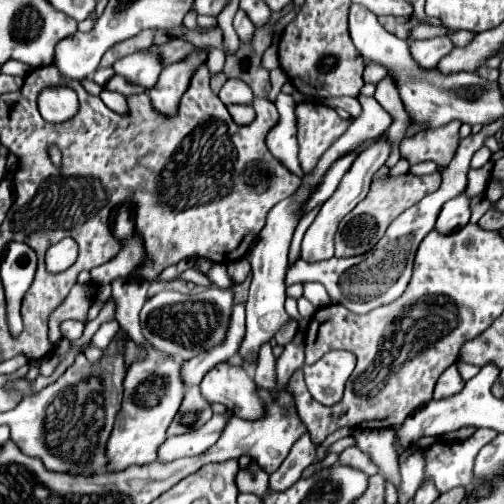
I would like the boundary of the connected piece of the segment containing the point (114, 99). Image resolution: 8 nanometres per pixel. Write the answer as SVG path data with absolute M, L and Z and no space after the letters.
M104 88L100 98L114 112L118 112L118 114L126 114L128 112L128 104L126 104L126 98L122 98L122 94L110 94L110 90Z

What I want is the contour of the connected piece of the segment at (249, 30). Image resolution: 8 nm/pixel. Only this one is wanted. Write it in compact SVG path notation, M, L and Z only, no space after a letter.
M242 10L236 12L234 16L234 30L240 36L242 44L250 44L254 38L254 24L250 22L250 18L246 18L246 14L242 14Z

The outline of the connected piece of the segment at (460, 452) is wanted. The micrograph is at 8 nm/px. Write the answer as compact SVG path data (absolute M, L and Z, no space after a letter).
M476 428L476 432L460 442L434 442L424 450L424 478L434 482L434 488L444 494L446 490L468 486L472 482L474 458L482 446L492 442L498 432L490 428Z

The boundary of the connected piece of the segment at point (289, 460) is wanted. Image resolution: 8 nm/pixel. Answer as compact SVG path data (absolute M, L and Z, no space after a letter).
M302 434L298 438L298 442L294 442L290 454L286 456L286 460L282 462L282 466L270 474L270 488L272 490L286 490L290 488L300 476L302 472L310 466L310 462L314 460L314 444L310 442L308 434Z

